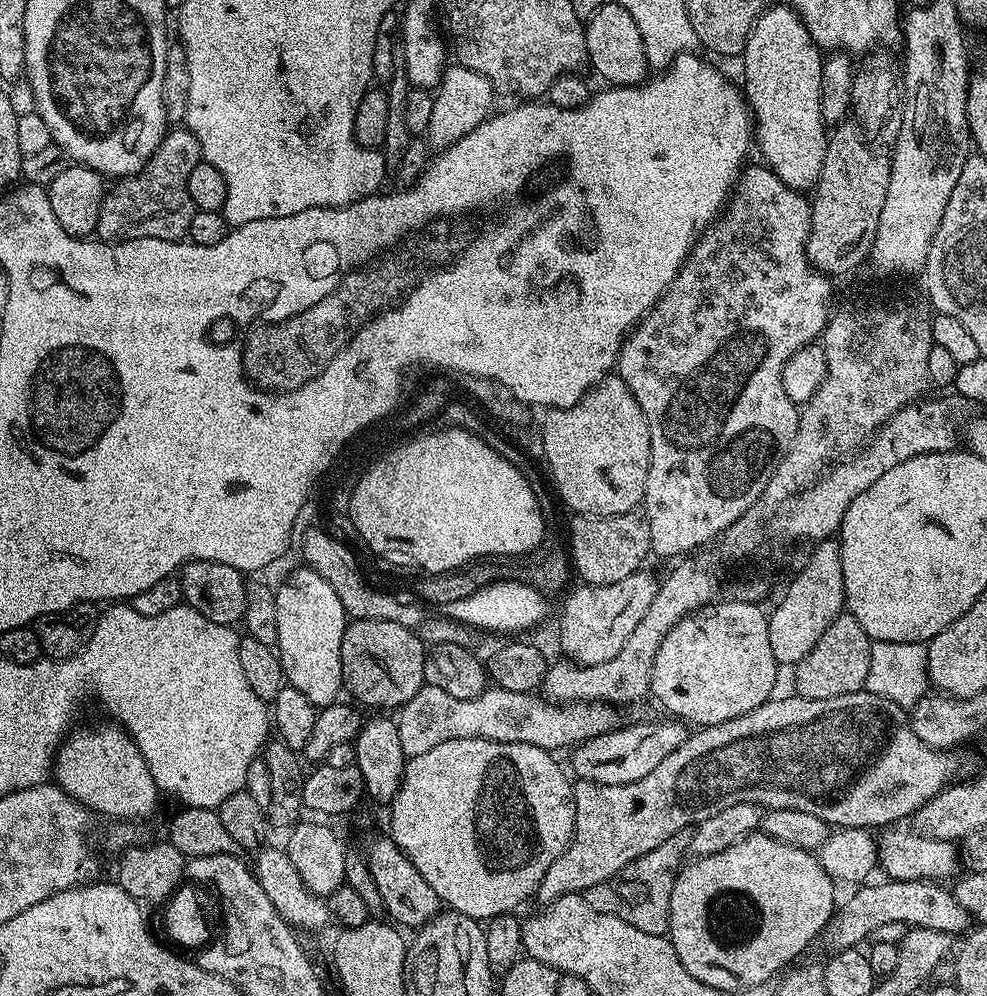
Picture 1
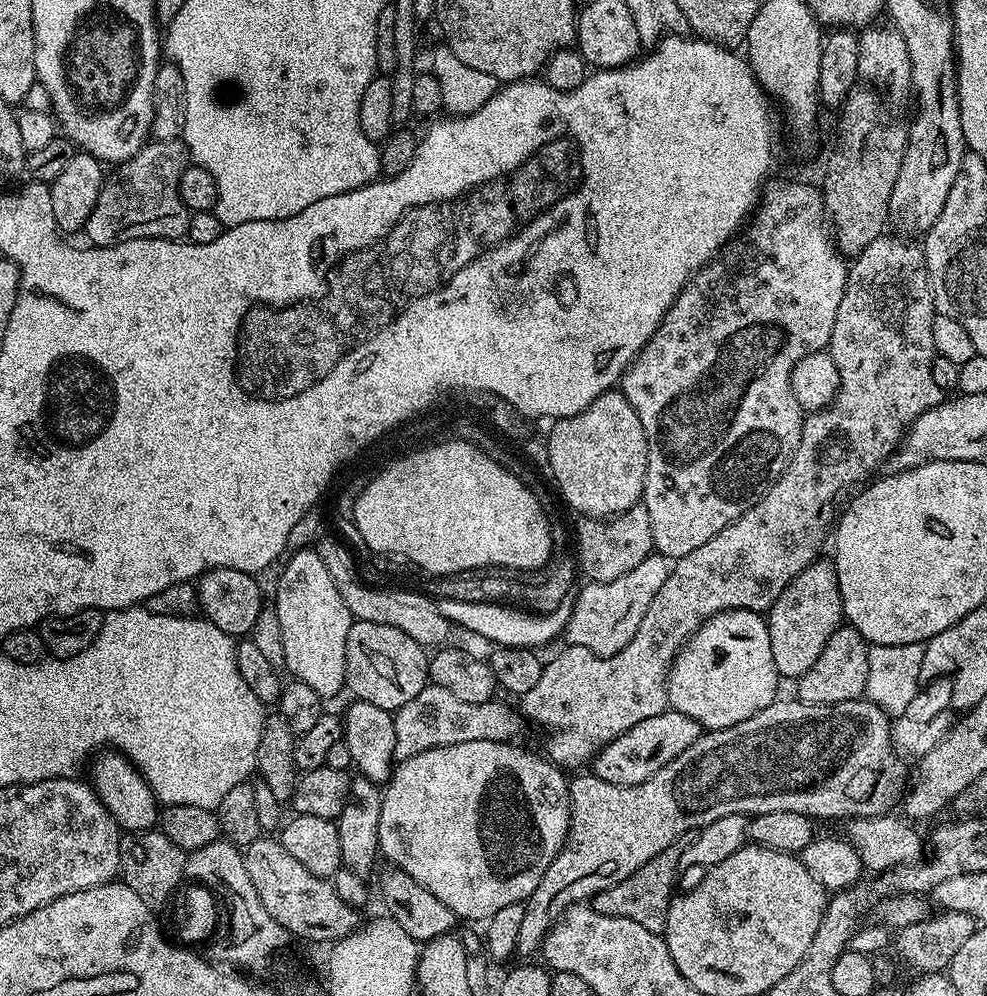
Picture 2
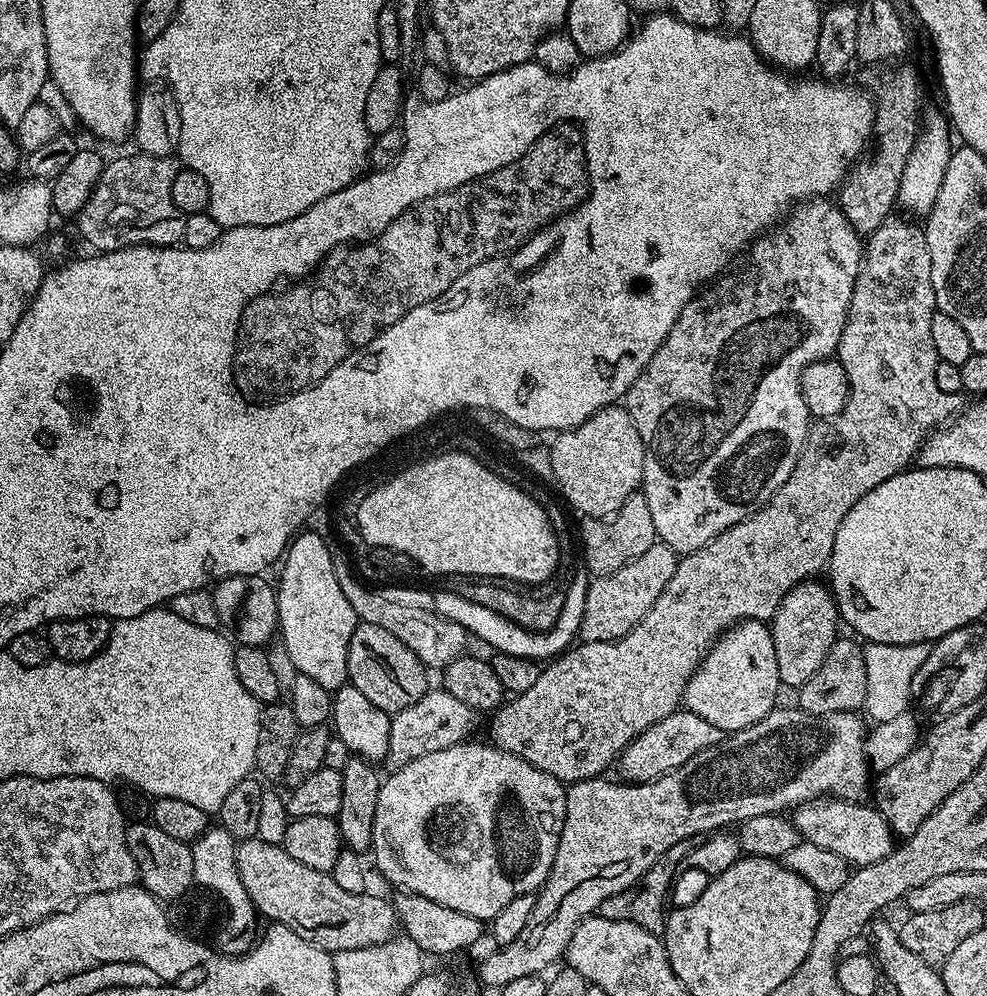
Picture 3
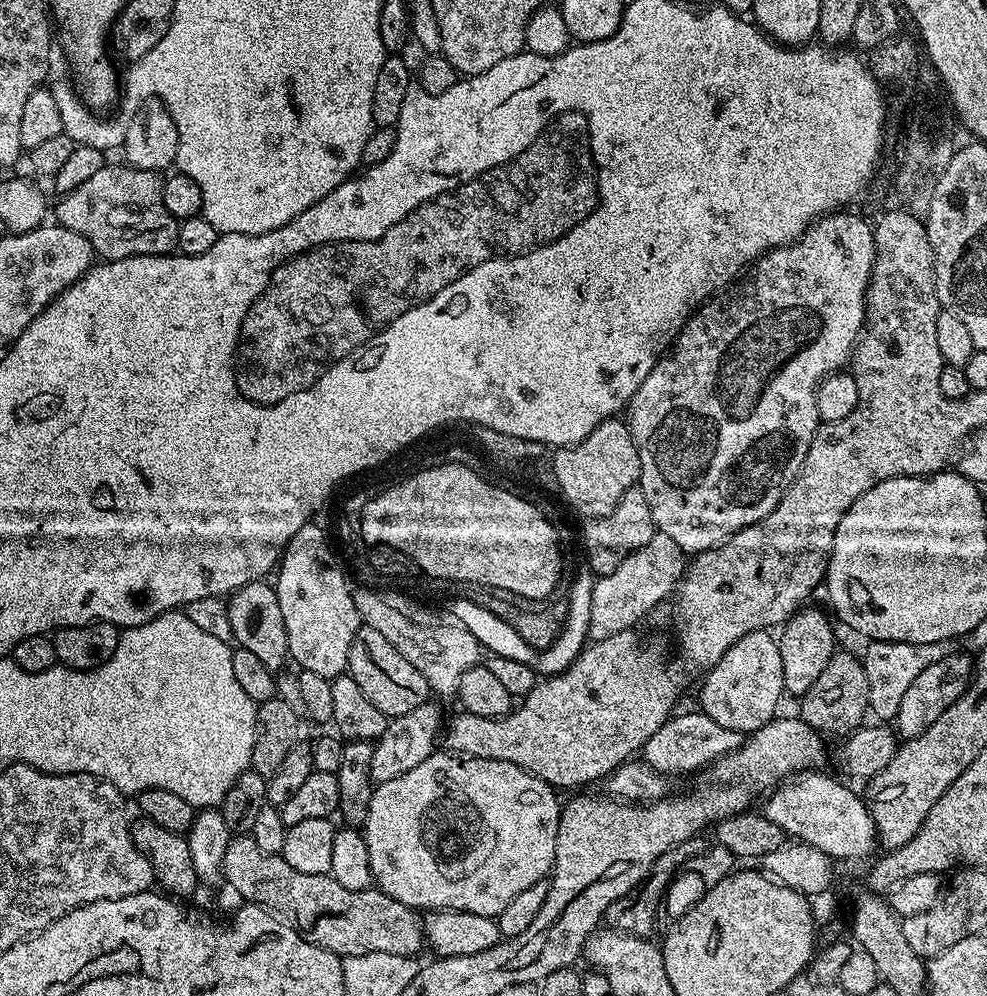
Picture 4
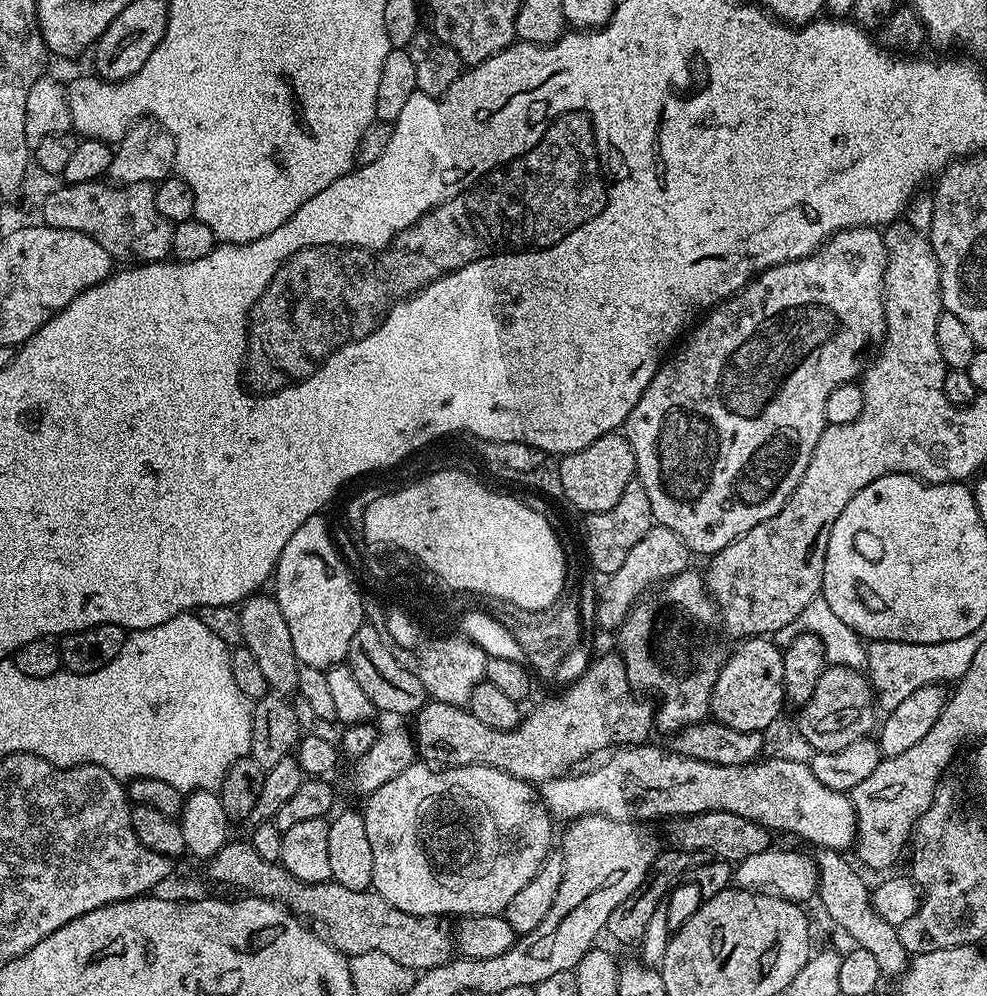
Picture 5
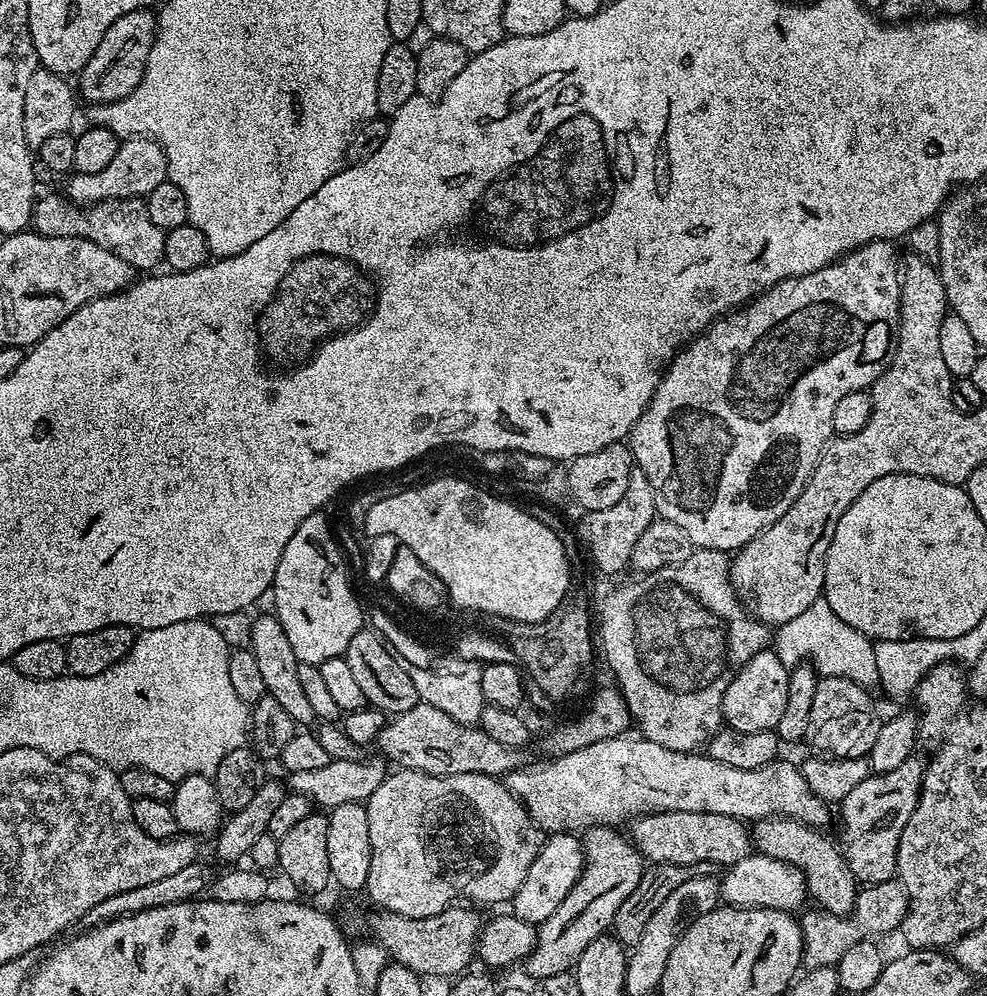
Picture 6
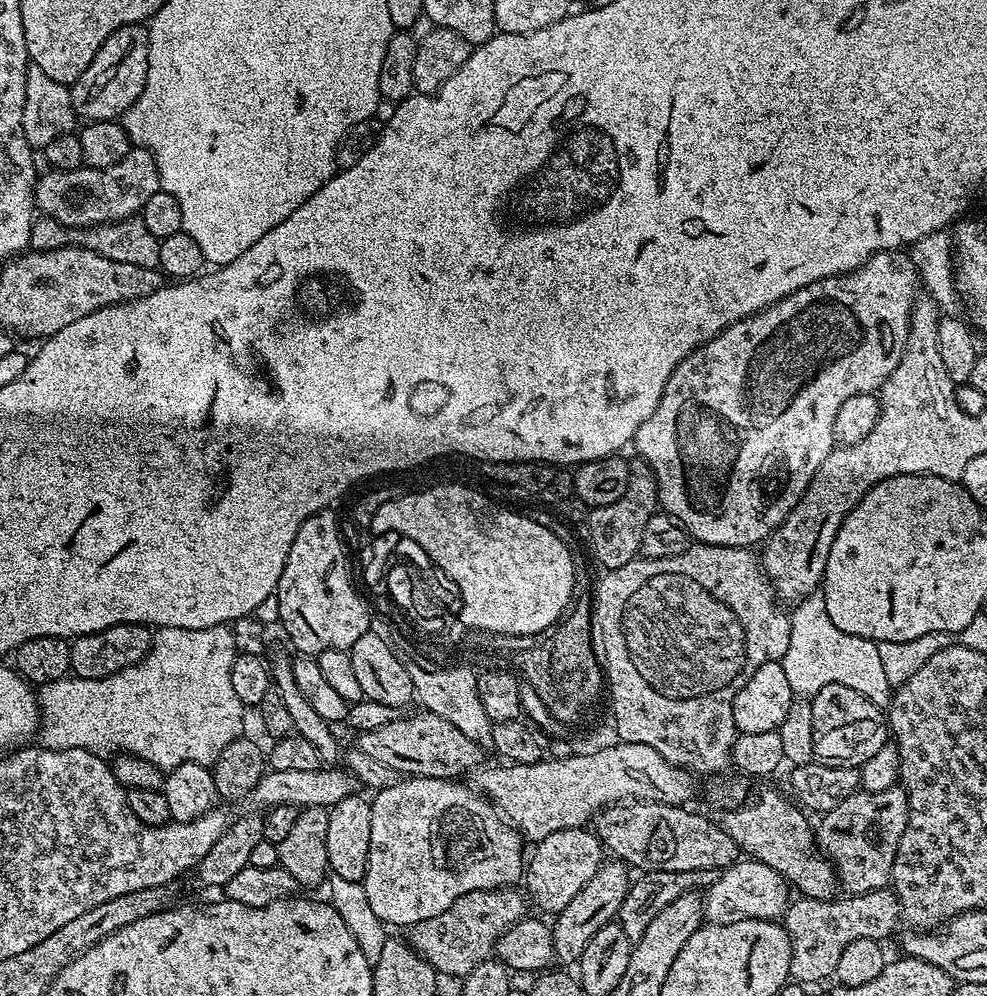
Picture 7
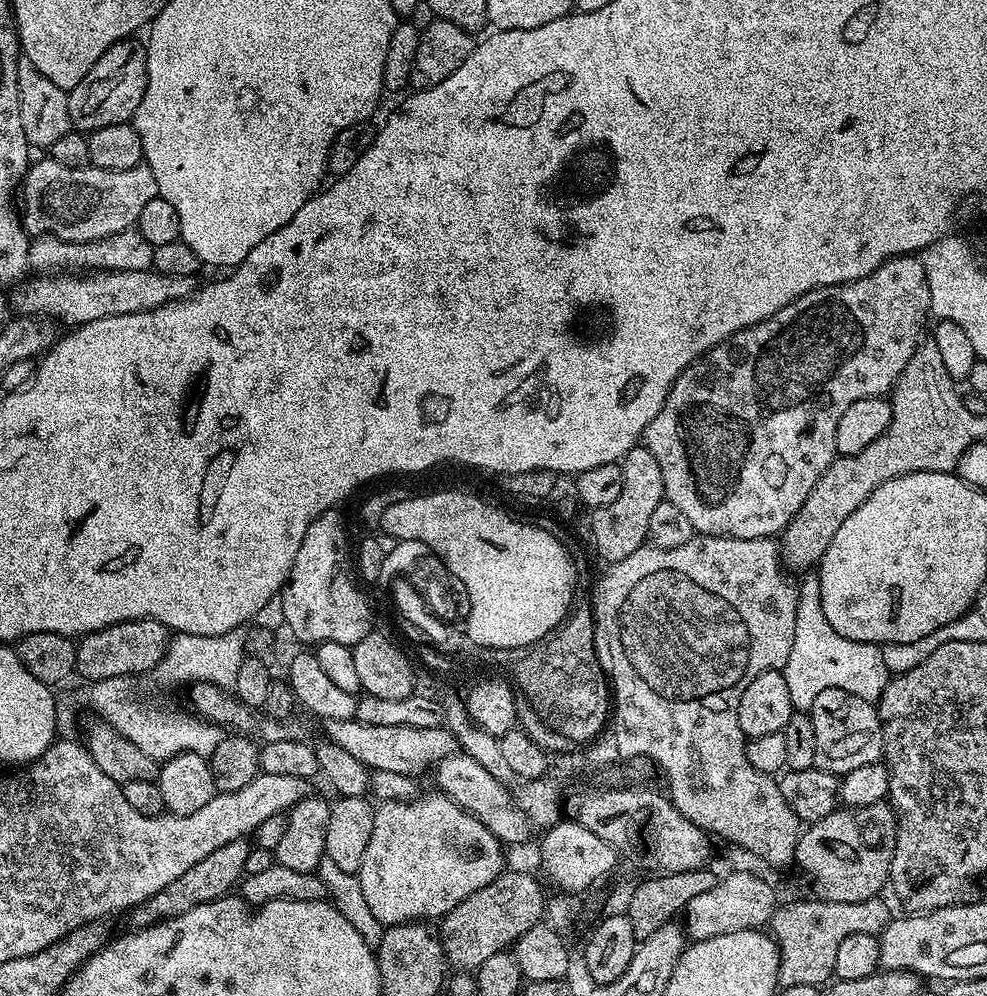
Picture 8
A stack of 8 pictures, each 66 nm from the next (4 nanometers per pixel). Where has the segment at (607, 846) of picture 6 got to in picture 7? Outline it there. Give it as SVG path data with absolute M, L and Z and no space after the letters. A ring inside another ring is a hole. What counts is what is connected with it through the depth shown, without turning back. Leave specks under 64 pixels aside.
M605 862L600 865L598 874L570 898L570 906L566 906L561 912L555 913L556 924L551 925L552 929L552 950L555 959L561 960L561 965L572 966L579 961L582 950L586 950L586 942L602 930L602 926L613 923L617 919L622 898L626 898L630 883L629 869L620 862ZM612 863L612 864L611 864ZM572 964L572 965L568 965Z

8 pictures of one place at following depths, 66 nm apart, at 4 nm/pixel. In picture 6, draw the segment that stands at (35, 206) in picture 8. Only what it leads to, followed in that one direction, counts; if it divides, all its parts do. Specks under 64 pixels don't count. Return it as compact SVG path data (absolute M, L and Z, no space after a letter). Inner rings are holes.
M129 136L121 143L118 154L114 154L106 170L98 170L98 174L76 172L69 175L66 195L72 203L81 206L99 204L101 200L135 200L146 198L150 190L162 186L162 182L166 179L168 179L168 163L164 147L151 136Z

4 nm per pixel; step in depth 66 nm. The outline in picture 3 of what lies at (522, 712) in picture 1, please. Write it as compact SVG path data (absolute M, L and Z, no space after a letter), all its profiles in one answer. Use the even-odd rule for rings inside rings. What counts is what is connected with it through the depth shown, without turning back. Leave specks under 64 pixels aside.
M430 690L422 694L414 706L406 706L392 716L387 767L395 770L414 762L414 758L422 758L422 754L434 754L434 750L446 750L455 744L465 743L476 728L476 720L477 712L468 708L466 702L458 702L454 694L443 690Z

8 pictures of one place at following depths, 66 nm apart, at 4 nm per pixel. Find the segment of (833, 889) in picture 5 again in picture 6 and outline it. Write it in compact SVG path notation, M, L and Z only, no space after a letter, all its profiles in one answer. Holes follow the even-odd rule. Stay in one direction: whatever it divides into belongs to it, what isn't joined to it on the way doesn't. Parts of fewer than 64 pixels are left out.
M771 816L765 820L755 821L751 825L750 835L755 851L762 856L778 858L784 860L787 864L794 865L798 871L806 878L808 895L814 901L817 900L819 907L826 912L832 912L836 916L846 916L852 910L852 902L856 898L858 891L858 882L853 878L851 870L848 868L846 858L840 852L839 843L832 840L819 828L811 828L808 824L803 824L797 820L791 820L785 816Z

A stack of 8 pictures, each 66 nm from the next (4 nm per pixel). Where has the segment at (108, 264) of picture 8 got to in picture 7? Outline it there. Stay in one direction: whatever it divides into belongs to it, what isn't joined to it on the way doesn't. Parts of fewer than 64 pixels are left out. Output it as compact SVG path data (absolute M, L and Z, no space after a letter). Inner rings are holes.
M41 215L32 222L30 245L38 252L69 246L89 248L106 258L114 258L114 262L130 262L130 266L147 268L160 266L158 258L160 241L154 238L154 234L150 234L150 230L146 230L146 226L139 218L114 220L111 224L96 224L92 228L68 228L64 224L59 224L52 216Z

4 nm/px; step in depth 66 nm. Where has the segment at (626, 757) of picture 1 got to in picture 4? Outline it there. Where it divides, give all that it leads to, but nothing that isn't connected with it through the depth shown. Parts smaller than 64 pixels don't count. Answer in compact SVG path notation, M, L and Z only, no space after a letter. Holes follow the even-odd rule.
M702 711L682 712L669 716L668 721L654 733L654 738L644 743L643 763L658 773L692 771L695 773L697 770L703 770L718 758L738 750L746 739L745 733L726 730L726 726L718 726L714 718L710 718Z

